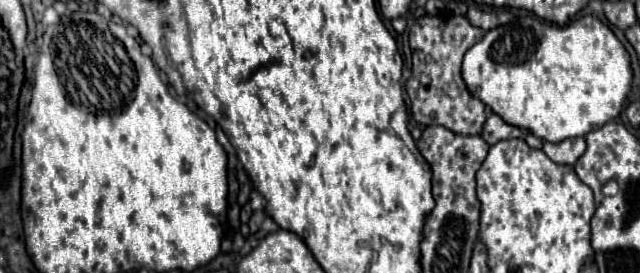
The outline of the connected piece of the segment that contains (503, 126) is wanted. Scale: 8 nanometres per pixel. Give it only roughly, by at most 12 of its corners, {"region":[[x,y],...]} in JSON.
{"region":[[497,114],[487,118],[481,136],[489,146],[525,138]]}

